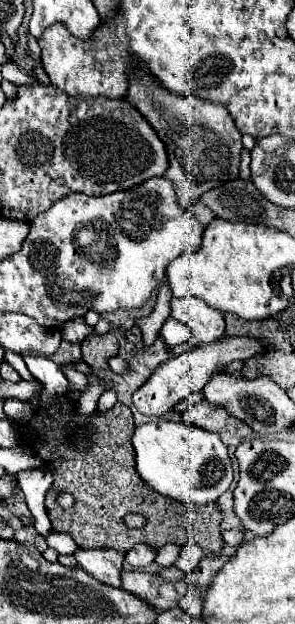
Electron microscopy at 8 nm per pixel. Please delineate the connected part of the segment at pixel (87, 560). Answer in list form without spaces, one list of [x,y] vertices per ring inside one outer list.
[[[79,548],[75,552],[75,558],[79,568],[83,568],[99,582],[105,582],[107,586],[113,586],[113,588],[121,586],[121,564],[125,554],[119,554],[117,550],[81,550]]]

